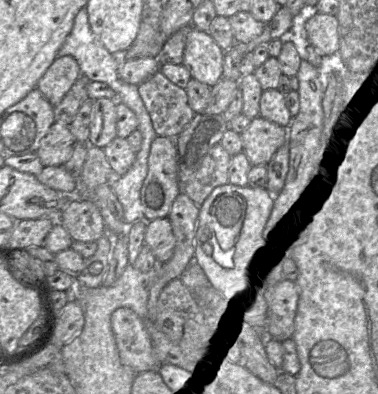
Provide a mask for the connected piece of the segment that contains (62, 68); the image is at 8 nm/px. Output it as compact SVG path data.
M59 56L39 79L36 88L53 106L56 106L80 76L80 68L74 57Z

